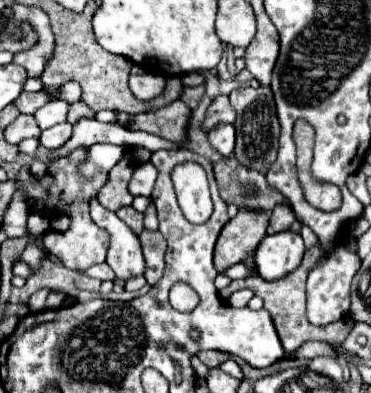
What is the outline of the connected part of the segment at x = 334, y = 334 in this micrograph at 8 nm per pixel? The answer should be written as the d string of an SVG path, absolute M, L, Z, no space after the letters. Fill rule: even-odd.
M317 242L313 248L307 248L305 250L305 256L303 256L303 262L299 264L297 270L293 270L291 274L279 278L279 280L273 280L273 282L267 282L263 278L245 278L245 280L233 280L225 290L221 290L219 294L221 296L231 296L233 292L241 290L241 288L251 288L257 296L263 298L265 302L265 310L271 314L275 326L277 326L277 332L279 332L279 338L281 338L281 344L285 348L285 352L295 352L301 344L309 342L309 340L323 340L323 342L329 342L329 344L341 344L347 334L351 332L351 324L353 320L349 318L343 318L343 320L337 320L337 322L331 322L327 326L313 326L309 324L307 316L305 316L305 282L307 282L307 274L315 268L315 264L319 260L325 258L325 250L321 248L321 244Z

